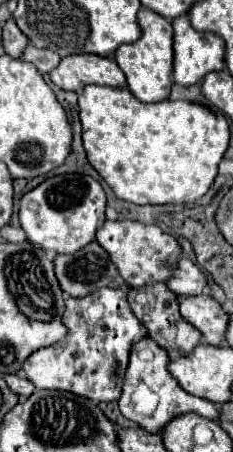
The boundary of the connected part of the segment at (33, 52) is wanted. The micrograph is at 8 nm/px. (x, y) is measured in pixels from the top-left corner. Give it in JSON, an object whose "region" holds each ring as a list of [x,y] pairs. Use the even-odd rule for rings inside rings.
{"region":[[[29,45],[29,47],[25,49],[25,53],[23,53],[21,59],[33,63],[41,73],[53,71],[53,69],[59,65],[59,61],[61,61],[61,57],[59,57],[57,53],[53,53],[53,51],[49,51],[49,49],[37,49],[37,47],[33,47],[33,45]]]}

